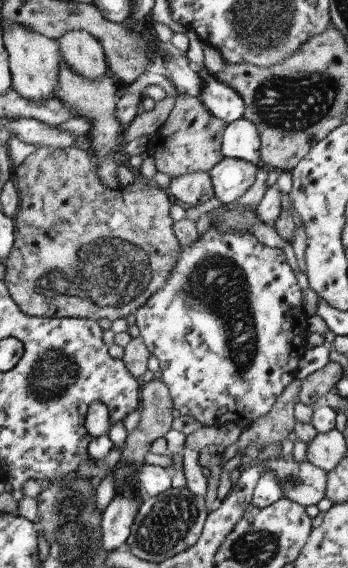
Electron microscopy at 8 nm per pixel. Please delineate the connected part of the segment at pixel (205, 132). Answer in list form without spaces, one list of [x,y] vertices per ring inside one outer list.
[[[189,93],[179,94],[168,121],[153,136],[151,154],[157,168],[175,179],[199,171],[210,172],[224,158],[222,144],[228,124],[214,117],[203,103]]]

